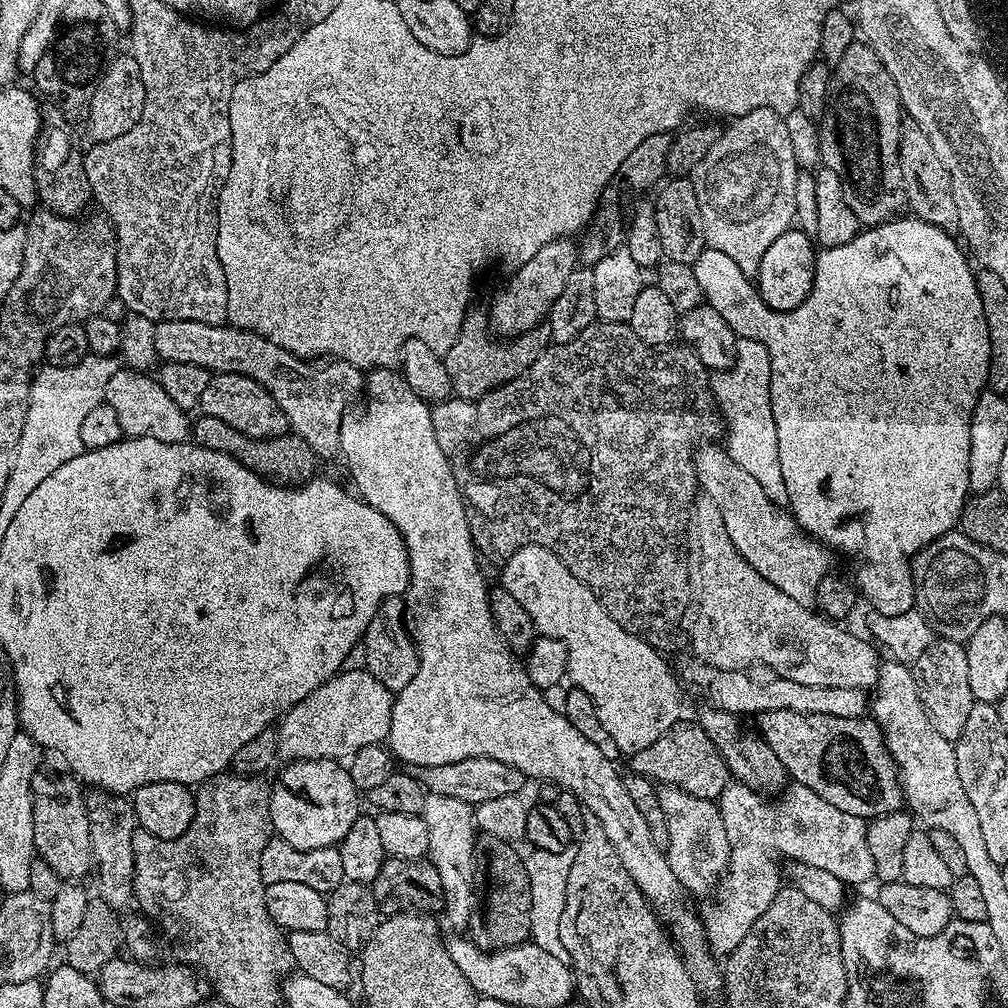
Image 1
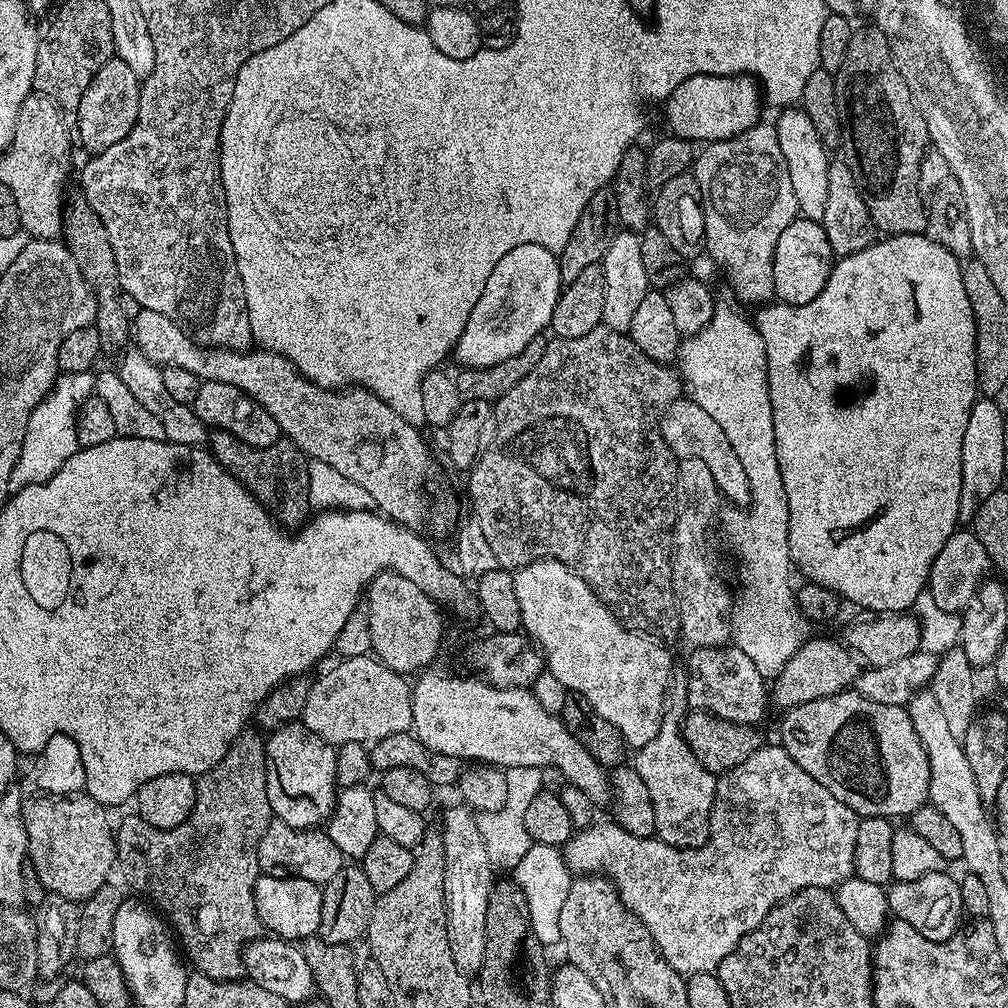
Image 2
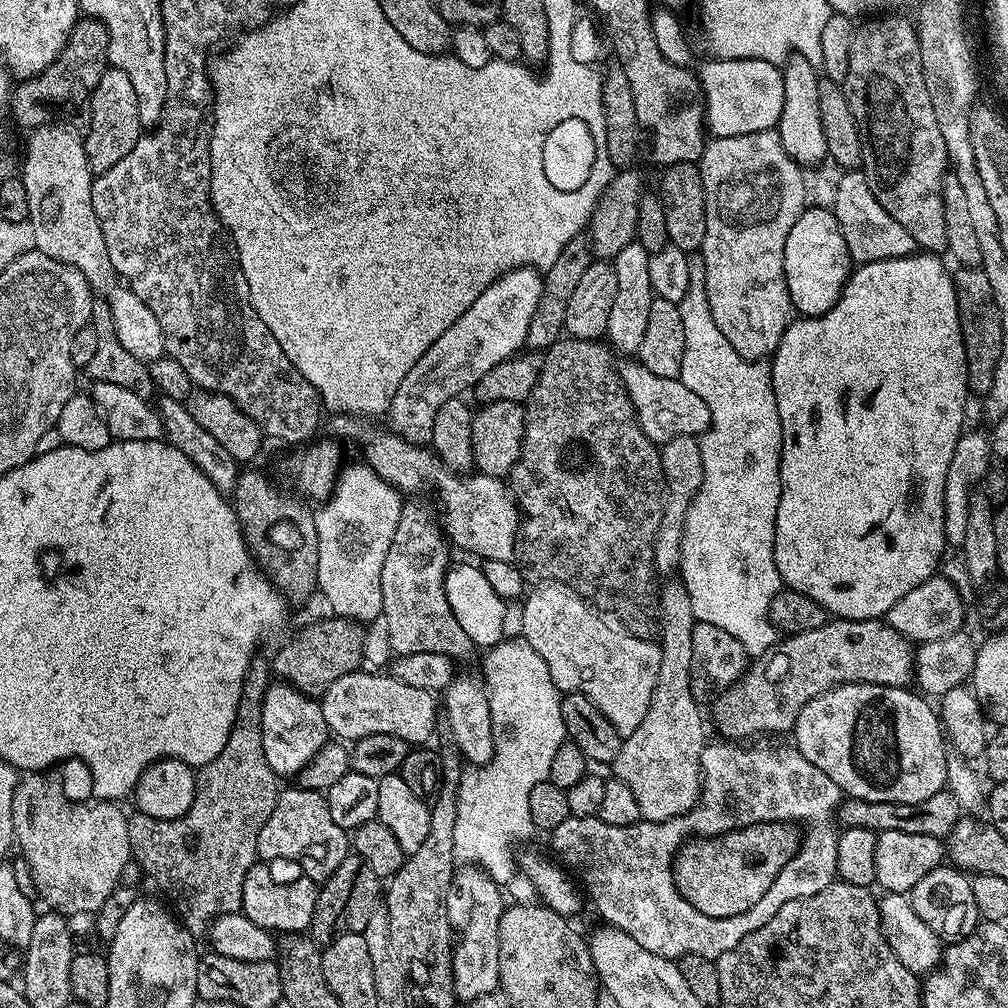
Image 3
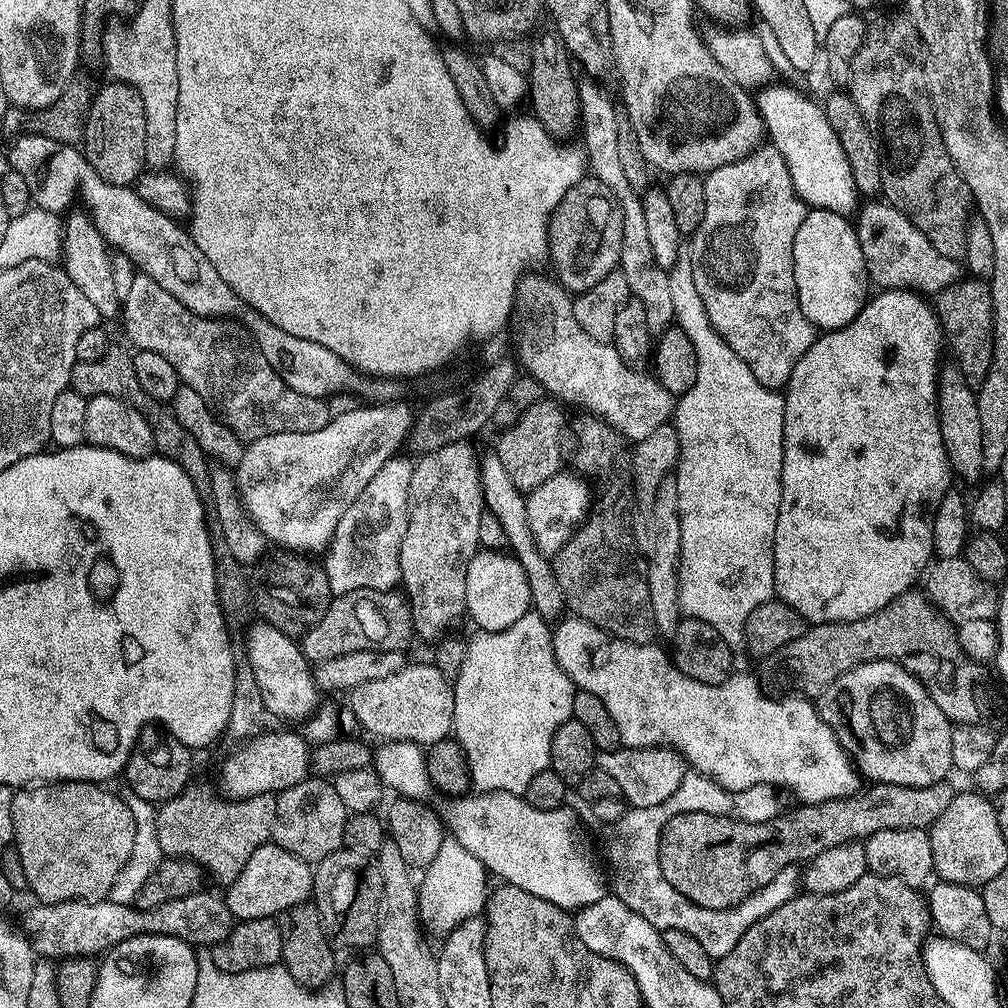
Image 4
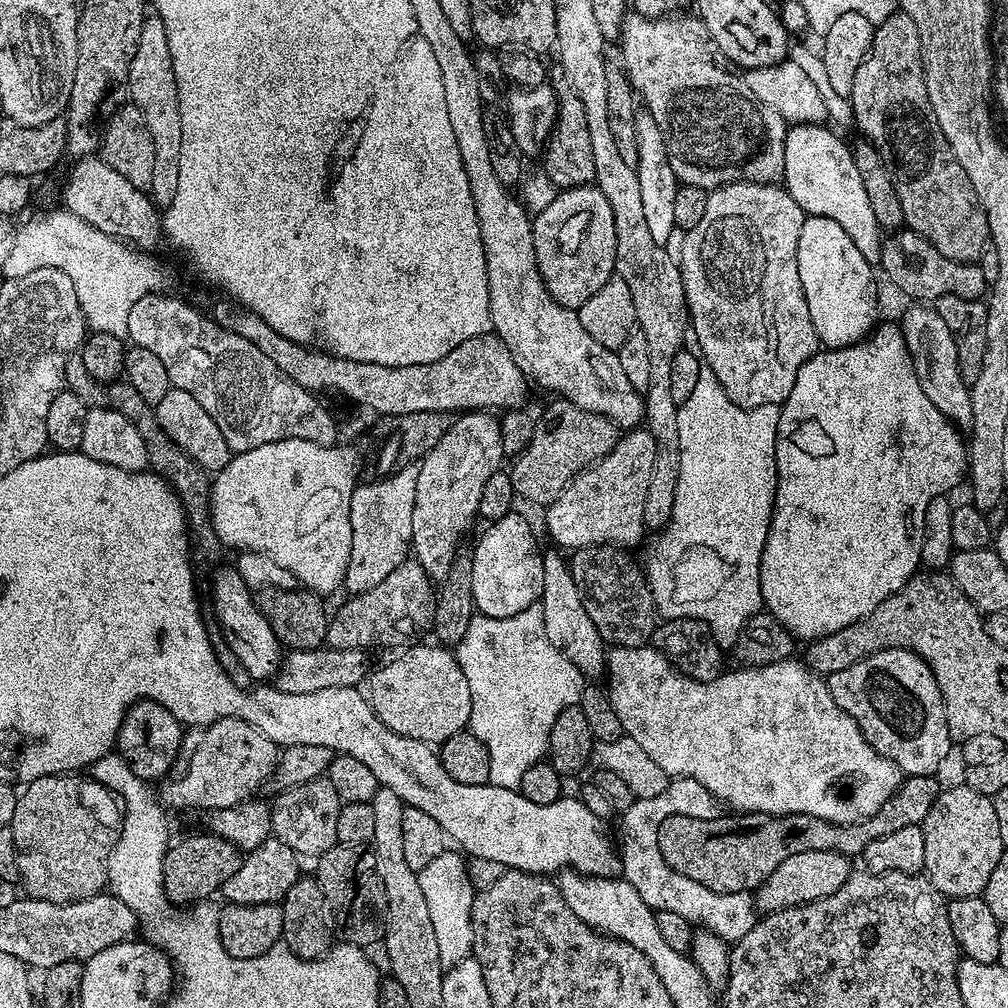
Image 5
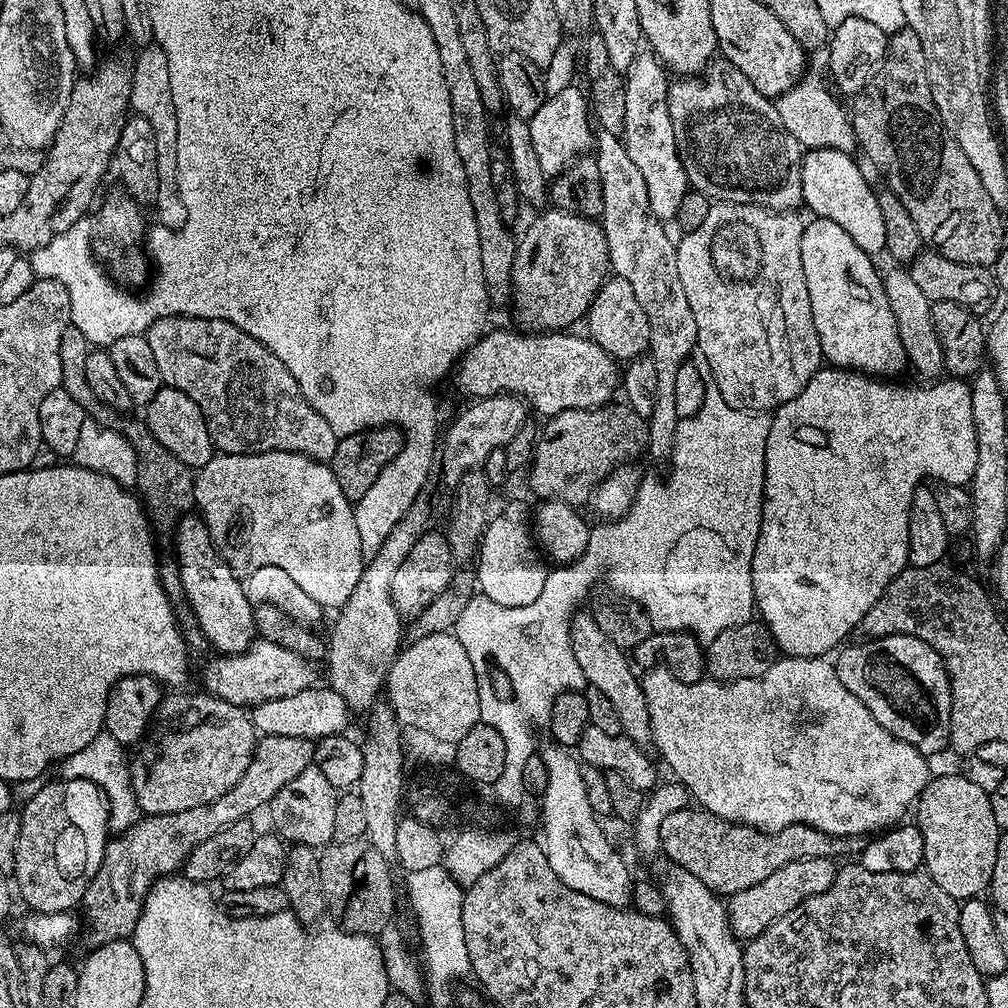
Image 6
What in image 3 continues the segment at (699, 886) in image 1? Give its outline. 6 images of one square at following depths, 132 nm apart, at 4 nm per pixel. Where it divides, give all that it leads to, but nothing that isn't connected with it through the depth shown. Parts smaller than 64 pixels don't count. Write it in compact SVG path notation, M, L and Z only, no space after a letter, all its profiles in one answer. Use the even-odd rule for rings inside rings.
M675 582L676 584L666 583L660 588L659 600L659 616L660 616L660 631L658 633L658 643L660 645L660 665L658 666L658 682L654 686L654 694L652 695L652 704L646 710L646 718L642 718L642 726L638 726L638 730L634 730L634 734L623 737L620 741L620 749L618 750L618 758L614 758L610 765L611 775L617 780L626 782L627 788L634 794L634 798L638 802L638 810L640 811L641 820L649 820L650 822L666 822L670 818L678 818L684 816L696 805L700 798L700 763L702 762L702 750L706 743L704 737L704 720L706 724L706 716L702 713L701 705L696 703L694 694L690 690L690 662L694 659L694 626L696 619L692 613L690 606L690 594L684 589L683 583Z

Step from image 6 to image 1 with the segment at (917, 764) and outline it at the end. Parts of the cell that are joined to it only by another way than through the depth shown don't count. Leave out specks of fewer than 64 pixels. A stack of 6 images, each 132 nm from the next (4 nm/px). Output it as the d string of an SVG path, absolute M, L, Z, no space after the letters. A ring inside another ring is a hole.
M526 546L522 550L518 550L514 555L510 557L510 559L503 561L502 568L504 568L504 580L502 580L502 586L506 591L510 594L514 594L514 598L518 598L518 603L522 606L522 610L526 610L526 614L530 614L530 618L534 622L534 626L536 627L537 633L541 636L549 636L550 638L558 638L560 641L564 643L566 646L566 650L568 651L568 675L567 679L571 681L575 687L581 688L582 690L586 690L586 694L590 694L590 702L594 702L594 710L598 710L598 718L602 721L602 726L606 726L606 730L610 733L610 738L614 738L614 742L618 746L618 750L621 754L635 754L641 752L642 750L646 750L646 746L650 746L650 742L658 742L658 738L662 738L662 734L666 734L666 730L670 730L670 726L674 726L675 724L681 723L682 716L680 716L680 684L681 681L678 679L676 681L676 676L672 673L672 668L667 664L665 657L661 655L659 651L655 648L651 648L646 642L642 642L642 638L638 638L634 634L630 634L626 630L622 630L622 626L618 626L618 622L614 622L614 618L610 618L610 614L606 614L606 610L603 606L598 602L598 598L588 587L584 585L582 581L578 578L574 578L574 574L570 574L570 570L558 559L554 553L550 550L546 550L542 546Z

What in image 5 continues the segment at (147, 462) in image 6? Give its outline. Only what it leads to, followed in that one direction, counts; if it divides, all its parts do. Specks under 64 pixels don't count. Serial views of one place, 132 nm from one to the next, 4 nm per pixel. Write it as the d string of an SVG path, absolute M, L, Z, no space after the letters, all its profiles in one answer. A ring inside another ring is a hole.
M78 354L69 356L64 371L64 382L67 391L78 394L78 398L82 398L85 404L93 408L118 410L118 414L130 418L130 422L134 422L134 426L138 426L138 434L142 434L142 442L146 442L148 468L157 476L162 477L176 491L176 496L184 506L184 519L188 522L191 547L195 551L197 548L212 563L212 566L219 565L222 545L212 525L212 511L210 510L212 486L209 473L205 472L202 466L198 466L198 462L194 462L194 458L190 458L190 454L186 454L186 450L182 450L182 446L175 444L170 438L170 434L166 434L166 430L162 430L153 404L146 402L146 398L142 398L142 394L138 394L138 390L134 390L134 386L130 386L127 382L103 384L101 380L96 380L88 373Z

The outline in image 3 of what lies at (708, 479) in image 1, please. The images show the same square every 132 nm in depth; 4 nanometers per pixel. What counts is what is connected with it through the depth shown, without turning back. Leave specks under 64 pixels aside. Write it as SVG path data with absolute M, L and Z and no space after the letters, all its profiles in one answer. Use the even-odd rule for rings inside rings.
M639 362L621 363L618 368L620 382L628 392L630 402L636 411L636 420L642 430L658 446L670 442L670 438L690 436L699 438L707 432L712 424L710 410L694 390L689 390L678 378L658 378L658 374L650 374L646 366Z

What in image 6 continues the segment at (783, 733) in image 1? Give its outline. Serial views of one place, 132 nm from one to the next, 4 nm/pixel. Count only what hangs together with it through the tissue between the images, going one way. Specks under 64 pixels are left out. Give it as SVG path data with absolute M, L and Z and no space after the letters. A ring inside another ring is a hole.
M890 634L873 640L864 638L859 642L861 644L841 647L840 657L835 657L836 673L842 678L842 686L874 714L878 726L914 746L924 757L932 758L935 752L947 749L952 691L944 659L922 642L922 638L906 634Z

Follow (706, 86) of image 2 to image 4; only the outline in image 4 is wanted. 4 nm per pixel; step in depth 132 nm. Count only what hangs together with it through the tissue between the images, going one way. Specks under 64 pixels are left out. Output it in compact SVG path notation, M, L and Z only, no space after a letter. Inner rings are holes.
M768 84L757 93L754 103L764 123L767 139L770 138L771 145L782 154L800 199L810 208L851 215L857 209L860 195L854 186L846 154L830 127L823 107L790 86Z

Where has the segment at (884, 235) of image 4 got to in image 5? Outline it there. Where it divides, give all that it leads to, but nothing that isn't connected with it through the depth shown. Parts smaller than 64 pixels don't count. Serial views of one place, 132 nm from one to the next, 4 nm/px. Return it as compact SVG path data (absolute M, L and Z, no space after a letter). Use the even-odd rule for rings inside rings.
M901 230L883 241L878 268L898 291L913 296L911 299L916 302L935 302L943 296L978 300L990 288L979 263L954 262L946 254L938 254L926 238L911 230Z

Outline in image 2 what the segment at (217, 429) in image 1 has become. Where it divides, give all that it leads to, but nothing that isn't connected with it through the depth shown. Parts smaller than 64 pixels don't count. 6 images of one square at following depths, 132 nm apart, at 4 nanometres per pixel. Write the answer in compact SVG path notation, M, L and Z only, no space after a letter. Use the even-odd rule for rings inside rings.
M216 430L210 436L210 451L218 463L285 529L299 529L309 519L313 511L308 473L310 461L301 448L291 442L265 448L246 446L246 442L234 438L234 434Z

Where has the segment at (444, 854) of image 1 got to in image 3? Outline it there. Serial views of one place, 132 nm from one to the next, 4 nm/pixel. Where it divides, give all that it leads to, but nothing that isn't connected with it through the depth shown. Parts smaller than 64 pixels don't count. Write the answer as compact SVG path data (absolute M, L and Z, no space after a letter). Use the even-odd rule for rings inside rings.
M464 866L453 876L448 891L448 921L455 936L452 973L457 1001L491 996L499 989L498 926L505 907L501 885L495 884L481 868Z

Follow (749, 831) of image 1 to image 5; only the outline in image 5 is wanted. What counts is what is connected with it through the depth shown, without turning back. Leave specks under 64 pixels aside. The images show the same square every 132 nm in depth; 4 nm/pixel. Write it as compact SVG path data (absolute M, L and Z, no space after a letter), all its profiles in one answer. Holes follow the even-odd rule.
M678 776L669 779L666 790L662 794L654 794L654 798L641 796L633 799L620 819L620 840L618 836L618 855L622 879L630 882L634 890L638 890L638 898L646 902L656 912L670 910L674 914L682 914L693 926L713 932L719 940L735 942L741 940L756 925L758 913L752 892L705 892L698 882L686 878L686 874L678 874L666 861L660 859L658 846L658 826L671 816L701 816L709 820L722 814L719 800L702 786L702 782L694 782L694 778Z

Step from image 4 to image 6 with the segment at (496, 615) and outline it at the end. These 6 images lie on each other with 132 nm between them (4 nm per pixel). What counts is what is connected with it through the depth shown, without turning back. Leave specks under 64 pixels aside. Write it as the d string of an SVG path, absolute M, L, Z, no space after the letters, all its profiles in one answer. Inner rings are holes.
M512 500L500 513L493 515L485 526L475 561L474 580L483 599L498 602L498 606L521 608L530 606L542 594L549 569L530 527L530 508L520 500Z

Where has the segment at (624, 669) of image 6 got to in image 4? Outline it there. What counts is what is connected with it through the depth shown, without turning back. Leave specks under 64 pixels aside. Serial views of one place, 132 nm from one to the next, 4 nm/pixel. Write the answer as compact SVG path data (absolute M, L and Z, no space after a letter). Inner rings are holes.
M488 450L484 457L478 460L478 473L480 477L480 490L484 495L484 506L494 518L500 520L502 528L506 532L508 547L511 555L522 566L522 570L528 579L530 594L532 595L531 607L545 618L559 617L565 611L564 595L560 593L560 587L556 585L556 579L552 576L552 566L549 557L542 555L536 545L532 543L532 535L528 529L528 519L524 509L525 497L519 488L510 482L510 474L506 474L498 454L494 450Z

